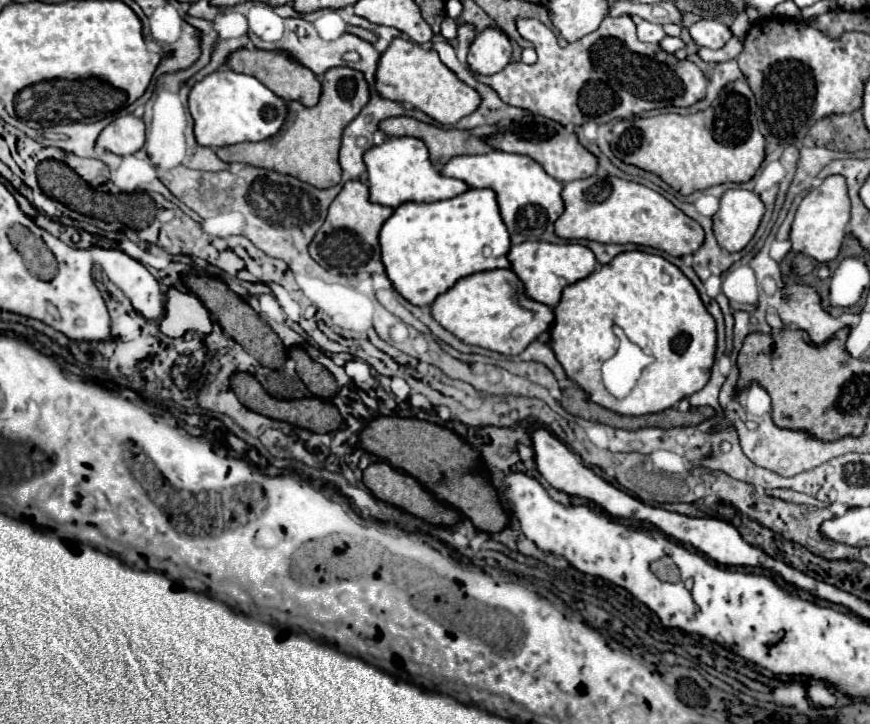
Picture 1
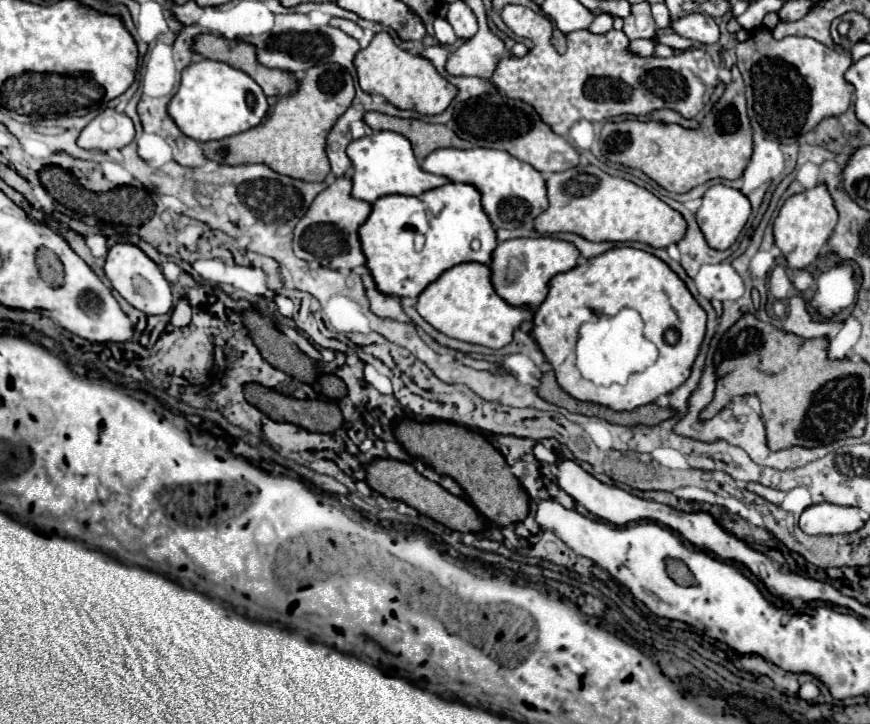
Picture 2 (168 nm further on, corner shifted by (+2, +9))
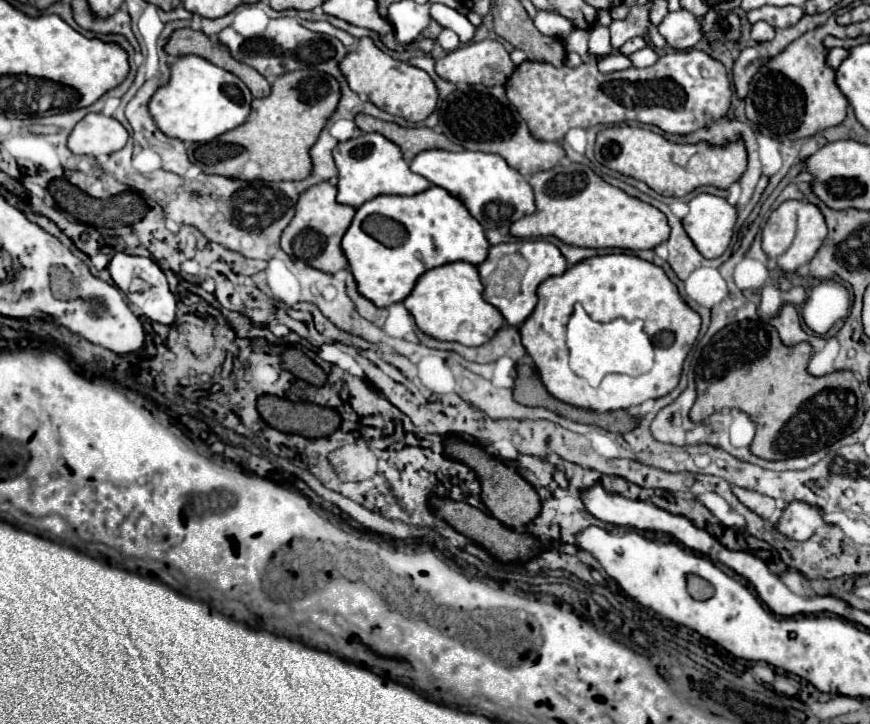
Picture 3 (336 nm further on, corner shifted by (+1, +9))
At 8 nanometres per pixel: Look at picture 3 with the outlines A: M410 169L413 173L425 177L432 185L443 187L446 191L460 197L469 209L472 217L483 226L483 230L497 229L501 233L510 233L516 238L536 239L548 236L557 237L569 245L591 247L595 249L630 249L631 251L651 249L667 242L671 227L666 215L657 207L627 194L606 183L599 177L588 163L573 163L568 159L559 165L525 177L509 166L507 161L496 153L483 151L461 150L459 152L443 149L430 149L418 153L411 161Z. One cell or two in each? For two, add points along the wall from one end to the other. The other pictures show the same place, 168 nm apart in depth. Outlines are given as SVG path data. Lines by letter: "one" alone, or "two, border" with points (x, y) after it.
A: two, border (528, 177), (536, 208), (517, 220), (509, 228), (510, 232)

